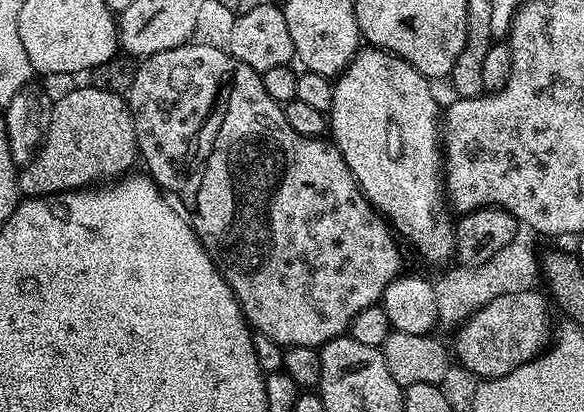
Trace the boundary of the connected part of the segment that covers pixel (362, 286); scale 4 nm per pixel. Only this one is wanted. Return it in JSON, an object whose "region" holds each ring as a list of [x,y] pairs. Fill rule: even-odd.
{"region":[[[189,42],[183,44],[181,47],[174,47],[170,50],[159,51],[158,54],[145,57],[138,65],[135,72],[134,80],[132,86],[126,93],[126,99],[128,101],[128,112],[132,115],[132,121],[134,122],[134,134],[136,135],[136,146],[138,149],[139,159],[144,160],[147,175],[151,176],[157,184],[161,186],[166,186],[166,183],[170,183],[173,186],[173,191],[178,192],[181,188],[187,187],[191,176],[198,172],[198,166],[200,165],[200,152],[203,151],[202,144],[208,144],[212,146],[212,142],[202,142],[204,131],[207,129],[207,124],[211,124],[212,120],[216,119],[216,115],[220,115],[220,96],[228,96],[228,100],[224,98],[222,100],[222,108],[224,108],[224,120],[226,126],[228,122],[238,122],[238,128],[244,132],[244,118],[262,118],[262,126],[272,126],[272,124],[278,124],[278,134],[274,134],[280,142],[282,152],[286,152],[290,164],[282,166],[282,174],[276,174],[278,176],[278,204],[286,204],[286,218],[264,218],[262,214],[262,224],[260,224],[260,230],[258,230],[258,244],[242,244],[240,242],[240,236],[234,232],[234,228],[248,228],[248,224],[244,224],[246,220],[240,220],[238,214],[230,214],[226,216],[226,212],[212,212],[208,216],[208,222],[206,222],[206,196],[210,200],[210,194],[214,192],[208,192],[210,190],[210,180],[214,182],[216,180],[226,180],[226,174],[222,172],[222,158],[226,150],[226,146],[232,146],[232,140],[234,140],[234,126],[228,126],[222,130],[222,134],[216,136],[214,140],[214,158],[210,162],[210,168],[208,168],[208,176],[206,176],[206,184],[202,188],[202,196],[200,196],[200,210],[202,210],[202,216],[198,218],[198,226],[193,226],[193,230],[196,231],[196,237],[200,240],[200,245],[202,245],[208,252],[208,256],[212,261],[216,263],[216,269],[221,272],[224,276],[224,280],[230,286],[230,290],[236,295],[236,301],[240,304],[240,309],[244,312],[244,318],[248,321],[249,325],[259,335],[270,338],[275,344],[279,344],[281,348],[287,350],[289,348],[297,348],[298,346],[306,346],[307,348],[321,349],[325,344],[331,342],[331,340],[339,340],[345,335],[352,327],[352,320],[358,315],[362,314],[362,310],[371,308],[373,306],[379,305],[384,299],[384,292],[390,287],[393,280],[397,279],[401,275],[402,269],[400,269],[400,248],[396,245],[397,237],[394,235],[393,229],[390,227],[388,220],[380,215],[375,208],[369,204],[368,199],[364,197],[364,191],[358,186],[358,182],[354,178],[354,174],[350,170],[350,166],[346,166],[346,158],[342,158],[342,154],[338,149],[336,149],[335,143],[331,139],[321,138],[319,136],[303,136],[298,134],[293,128],[290,127],[290,122],[286,122],[286,114],[284,113],[283,107],[276,103],[274,98],[270,98],[270,94],[266,94],[266,86],[264,85],[261,73],[254,71],[250,66],[246,66],[245,63],[238,62],[233,56],[223,47],[216,47],[210,44],[196,44],[197,42]]]}

